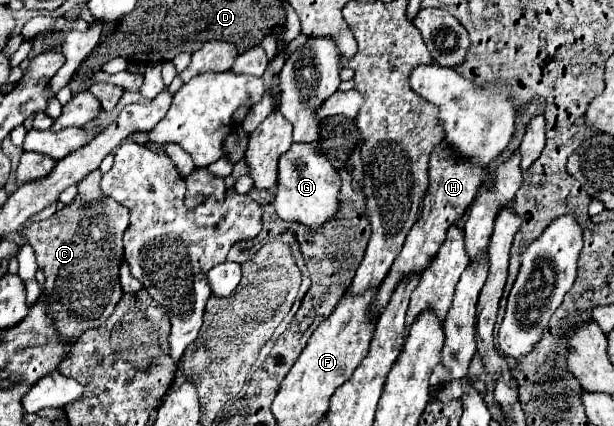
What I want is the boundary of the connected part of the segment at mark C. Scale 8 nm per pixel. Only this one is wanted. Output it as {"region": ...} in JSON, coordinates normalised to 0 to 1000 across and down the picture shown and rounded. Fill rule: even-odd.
{"region":[[[153,399],[147,413],[140,413],[134,427],[127,427],[127,455],[117,479],[94,493],[88,507],[68,521],[46,526],[33,540],[33,554],[55,582],[62,629],[72,638],[72,695],[75,695],[75,728],[78,742],[98,779],[98,793],[104,798],[127,798],[140,775],[163,770],[173,761],[176,742],[186,732],[192,700],[199,700],[199,671],[192,657],[195,620],[202,610],[202,577],[199,577],[199,549],[208,535],[208,498],[202,484],[189,479],[179,460],[169,460],[163,446],[163,418],[166,404]]]}

